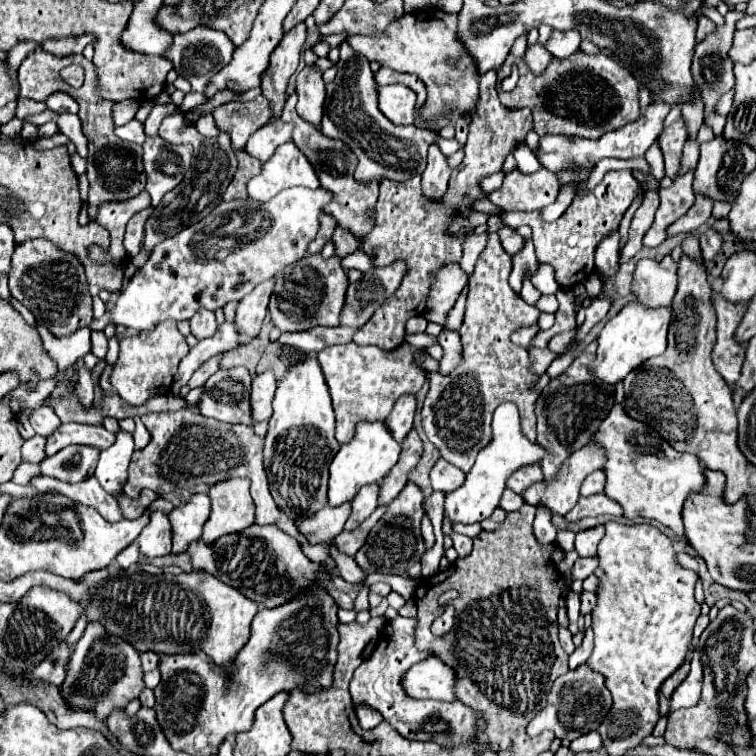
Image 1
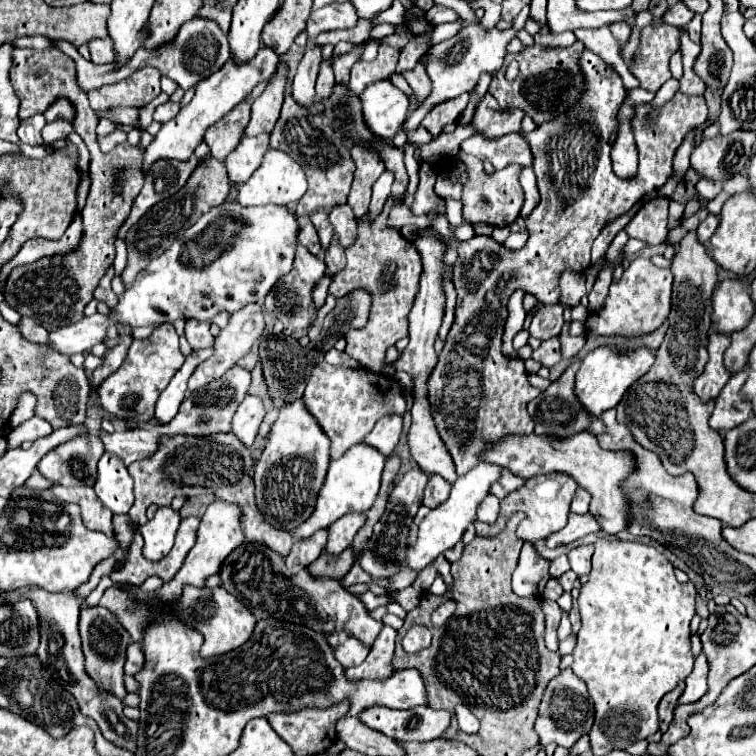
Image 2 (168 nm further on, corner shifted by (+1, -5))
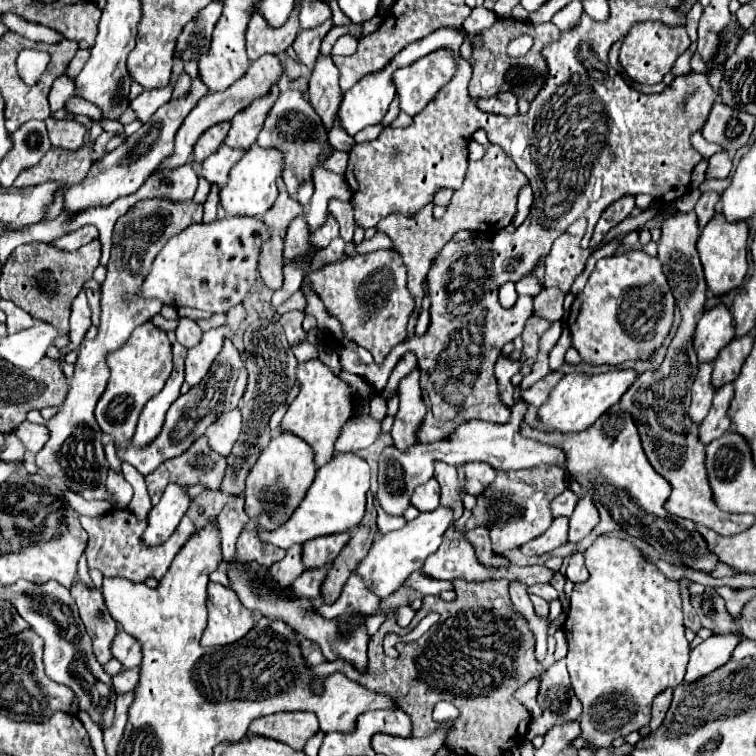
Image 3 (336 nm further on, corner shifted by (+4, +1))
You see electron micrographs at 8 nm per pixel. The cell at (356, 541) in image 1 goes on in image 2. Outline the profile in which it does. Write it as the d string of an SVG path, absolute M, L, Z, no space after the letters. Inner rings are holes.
M351 548L343 550L341 554L327 554L327 552L323 552L323 554L309 566L309 570L311 570L313 576L325 576L325 578L341 580L341 578L349 572L349 568L353 566L355 558L357 558L357 554L355 554L355 550L351 550Z

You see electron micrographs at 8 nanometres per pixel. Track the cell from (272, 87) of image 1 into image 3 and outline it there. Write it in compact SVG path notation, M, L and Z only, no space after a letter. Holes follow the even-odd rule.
M274 86L268 96L262 96L258 98L252 106L248 106L244 112L238 112L234 118L232 118L232 126L228 130L228 136L224 138L224 144L230 146L230 148L240 148L240 150L248 150L254 142L256 142L256 136L260 132L260 128L264 126L264 120L266 120L266 114L268 110L272 108L272 104L276 102L280 90L278 86Z

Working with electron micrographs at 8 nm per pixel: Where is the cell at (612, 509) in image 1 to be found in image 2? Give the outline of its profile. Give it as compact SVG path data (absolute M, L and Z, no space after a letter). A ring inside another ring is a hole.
M589 512L587 514L571 514L567 526L547 538L547 546L555 548L559 544L569 544L569 542L575 542L575 540L583 538L585 534L591 534L597 530L599 530L599 522L595 522L595 518L591 518Z

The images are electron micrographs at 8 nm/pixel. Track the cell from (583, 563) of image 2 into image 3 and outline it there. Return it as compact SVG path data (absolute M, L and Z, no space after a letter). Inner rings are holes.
M574 554L574 556L570 558L570 564L568 564L568 568L566 568L566 578L572 580L574 584L588 580L588 570L586 570L586 566L584 566L584 556L582 556L582 554Z

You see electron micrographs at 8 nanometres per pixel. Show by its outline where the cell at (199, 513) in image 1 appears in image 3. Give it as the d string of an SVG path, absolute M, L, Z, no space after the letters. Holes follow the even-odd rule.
M112 510L106 516L98 516L98 518L80 516L80 522L82 522L82 528L90 536L90 542L86 548L88 566L98 568L104 576L122 576L132 582L146 582L146 578L150 576L160 580L170 568L174 556L180 552L182 544L186 544L188 538L192 538L198 532L194 522L188 516L184 516L176 532L164 544L146 546L142 542L142 534L147 528L147 521L138 520L130 510Z

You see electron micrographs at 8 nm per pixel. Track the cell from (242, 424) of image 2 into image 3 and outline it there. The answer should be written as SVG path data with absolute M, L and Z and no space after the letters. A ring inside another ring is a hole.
M234 408L230 412L224 412L214 424L210 424L204 436L208 438L208 446L214 452L218 452L220 456L228 456L234 442L240 436L240 428L242 428L242 416L240 410Z

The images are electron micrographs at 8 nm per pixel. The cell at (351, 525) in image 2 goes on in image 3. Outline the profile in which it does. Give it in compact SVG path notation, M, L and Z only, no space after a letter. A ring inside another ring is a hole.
M342 532L336 536L320 536L316 540L308 540L308 544L302 546L302 556L304 556L304 568L306 570L316 570L324 568L334 562L338 552L344 548L348 542L350 532Z

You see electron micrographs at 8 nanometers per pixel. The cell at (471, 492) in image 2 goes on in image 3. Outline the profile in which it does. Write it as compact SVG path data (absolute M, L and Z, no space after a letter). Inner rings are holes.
M436 508L432 512L424 512L418 518L414 518L412 522L408 522L404 528L382 534L378 540L374 540L368 556L358 564L356 574L366 582L366 588L370 592L374 592L380 600L388 598L390 594L394 594L404 582L406 578L420 570L424 560L438 550L440 542L442 542L442 534L446 532L448 524L452 522L452 510L450 508Z

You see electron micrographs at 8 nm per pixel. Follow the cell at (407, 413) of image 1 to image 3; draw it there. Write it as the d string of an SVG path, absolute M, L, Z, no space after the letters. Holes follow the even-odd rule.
M370 416L352 418L348 424L344 424L344 430L336 440L334 454L364 450L378 438L378 434L380 434L380 422L372 420Z

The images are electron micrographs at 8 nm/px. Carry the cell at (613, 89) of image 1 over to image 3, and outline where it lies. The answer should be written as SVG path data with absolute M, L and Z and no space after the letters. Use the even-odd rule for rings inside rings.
M498 18L492 28L482 30L476 36L472 36L470 38L470 46L472 46L472 58L470 58L472 80L470 80L470 86L468 86L470 98L474 98L474 100L490 98L500 90L512 90L518 98L524 96L528 100L534 100L536 94L542 90L544 78L546 78L546 62L544 62L540 50L542 50L542 46L558 40L558 36L560 36L560 30L552 22L532 24L532 22L526 22L526 20L520 22L520 20L514 20L514 18ZM522 34L530 34L534 38L534 44L532 44L532 48L526 56L510 58L506 54L506 46L512 38L518 38ZM476 40L482 42L480 48L474 46Z

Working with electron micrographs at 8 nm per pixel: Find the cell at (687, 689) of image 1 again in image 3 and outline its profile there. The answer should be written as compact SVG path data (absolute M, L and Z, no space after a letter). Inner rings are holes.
M714 634L708 640L704 640L700 646L692 648L684 682L690 684L700 676L706 676L708 672L714 672L716 668L726 664L738 642L740 642L738 634L724 634L724 636Z

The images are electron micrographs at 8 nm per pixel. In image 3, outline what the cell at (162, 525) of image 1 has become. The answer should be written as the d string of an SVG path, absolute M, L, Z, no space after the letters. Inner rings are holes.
M168 484L160 502L152 506L152 512L148 516L148 528L144 532L144 542L148 546L158 546L166 542L180 524L188 506L190 496L186 488L180 488L180 484Z

